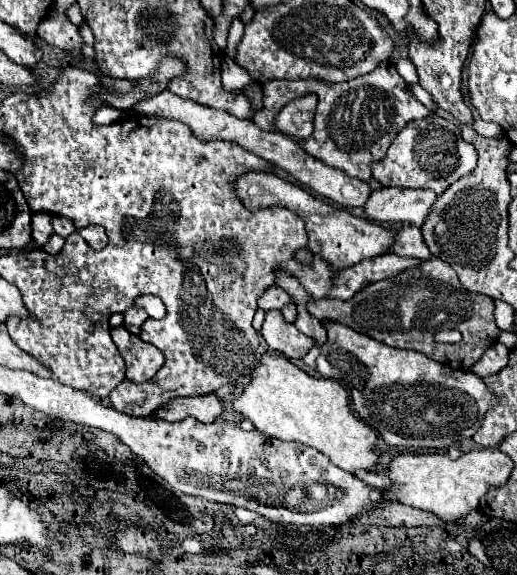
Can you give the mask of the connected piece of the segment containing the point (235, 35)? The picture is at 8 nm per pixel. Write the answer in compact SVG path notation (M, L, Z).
M233 19L231 29L229 29L229 43L227 43L227 49L225 49L225 55L227 55L227 57L231 57L231 59L235 57L235 49L237 49L237 45L239 45L241 37L243 37L243 21Z

